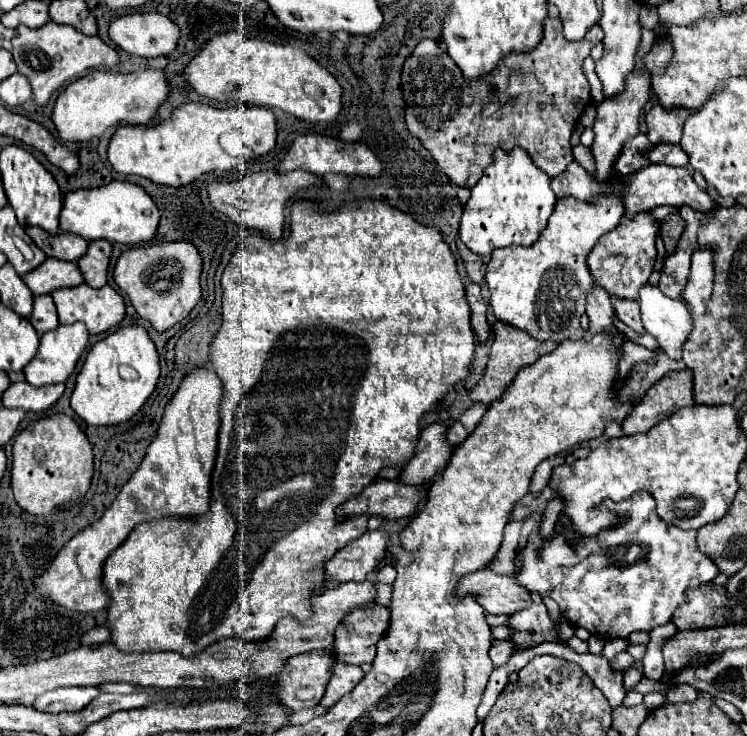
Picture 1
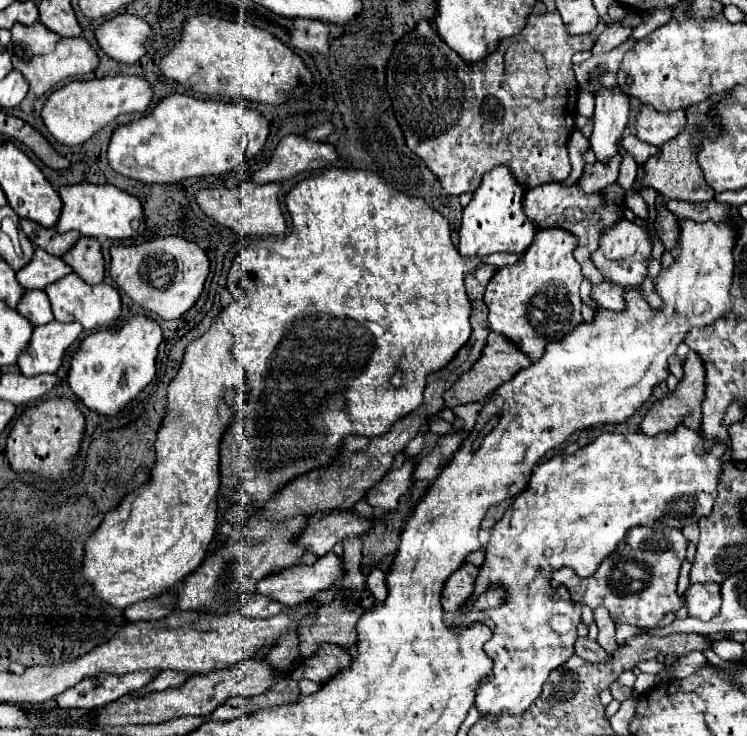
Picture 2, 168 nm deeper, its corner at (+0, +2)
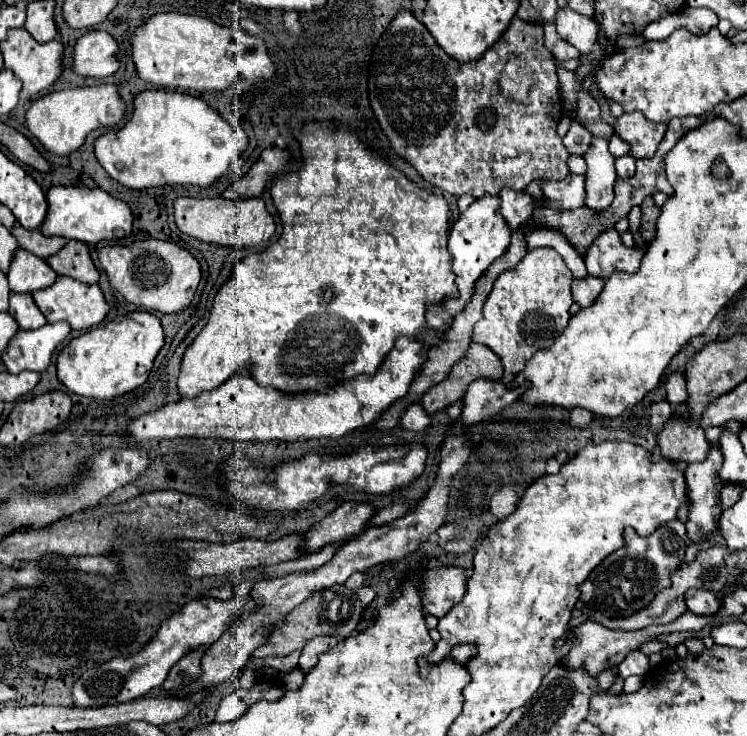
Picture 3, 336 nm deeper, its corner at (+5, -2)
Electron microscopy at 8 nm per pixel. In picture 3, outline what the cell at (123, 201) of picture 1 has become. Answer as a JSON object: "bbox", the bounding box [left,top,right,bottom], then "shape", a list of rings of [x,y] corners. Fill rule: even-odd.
{"bbox":[40,186,132,244],"shape":[[[54,186],[46,194],[48,198],[48,218],[40,226],[40,232],[44,236],[64,236],[66,240],[80,240],[86,244],[96,244],[102,240],[114,240],[116,230],[126,232],[126,236],[132,232],[132,210],[126,202],[110,196],[102,188],[84,188],[84,186]],[[70,190],[82,190],[82,192],[70,192]],[[90,190],[90,192],[84,192]]]}

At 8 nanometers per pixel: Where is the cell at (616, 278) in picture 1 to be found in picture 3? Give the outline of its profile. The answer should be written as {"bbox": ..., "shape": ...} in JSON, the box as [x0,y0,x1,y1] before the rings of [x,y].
{"bbox":[584,228,644,280],"shape":[[[612,228],[604,230],[604,234],[600,234],[596,242],[592,242],[584,262],[590,276],[606,280],[610,278],[612,272],[628,272],[628,274],[636,272],[640,268],[642,256],[644,250],[640,250],[638,246],[632,248],[624,246],[616,228]]]}

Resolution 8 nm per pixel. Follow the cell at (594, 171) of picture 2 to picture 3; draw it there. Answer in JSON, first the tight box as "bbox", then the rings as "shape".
{"bbox":[544,174,584,208],"shape":[[[570,174],[560,182],[544,182],[544,200],[548,208],[578,208],[584,206],[584,176]]]}

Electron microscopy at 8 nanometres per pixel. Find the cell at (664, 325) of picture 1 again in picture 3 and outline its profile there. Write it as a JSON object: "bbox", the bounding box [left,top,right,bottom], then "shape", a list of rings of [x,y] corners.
{"bbox":[664,374,688,404],"shape":[[[670,374],[664,382],[666,392],[668,392],[668,402],[672,404],[682,404],[686,402],[688,394],[686,394],[686,380],[682,374]]]}

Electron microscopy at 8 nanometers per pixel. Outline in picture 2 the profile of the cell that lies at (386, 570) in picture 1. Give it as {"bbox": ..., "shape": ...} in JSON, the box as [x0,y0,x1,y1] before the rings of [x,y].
{"bbox":[367,568,387,602],"shape":[[[373,568],[371,574],[367,576],[367,588],[371,590],[371,594],[375,596],[377,602],[383,602],[387,598],[387,586],[385,586],[385,572],[381,572],[379,568]]]}

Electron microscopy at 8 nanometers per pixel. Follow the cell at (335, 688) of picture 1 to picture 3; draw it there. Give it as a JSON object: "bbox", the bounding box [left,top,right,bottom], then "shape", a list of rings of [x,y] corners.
{"bbox":[298,636,338,674],"shape":[[[316,636],[316,638],[312,638],[312,640],[304,646],[304,650],[302,650],[298,668],[300,668],[304,674],[308,674],[308,672],[314,668],[314,664],[318,662],[318,654],[320,654],[322,650],[334,648],[336,642],[338,642],[338,638],[334,638],[334,636]]]}

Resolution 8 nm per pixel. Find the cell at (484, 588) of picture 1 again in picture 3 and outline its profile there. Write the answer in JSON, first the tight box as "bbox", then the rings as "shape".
{"bbox":[424,566,466,618],"shape":[[[440,566],[426,570],[424,576],[424,610],[436,618],[442,618],[452,606],[464,598],[466,572],[458,566]]]}

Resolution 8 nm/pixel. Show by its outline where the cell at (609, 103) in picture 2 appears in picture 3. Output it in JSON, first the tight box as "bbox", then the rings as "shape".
{"bbox":[584,136,616,212],"shape":[[[592,136],[590,148],[584,154],[584,160],[588,164],[586,172],[586,206],[602,212],[606,206],[610,206],[614,198],[614,182],[616,182],[616,158],[608,150],[610,138]]]}

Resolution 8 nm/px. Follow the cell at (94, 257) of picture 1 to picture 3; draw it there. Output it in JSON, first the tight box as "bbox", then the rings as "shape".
{"bbox":[46,240,100,284],"shape":[[[68,240],[68,244],[60,252],[50,256],[46,262],[60,276],[70,276],[84,284],[98,284],[100,272],[96,270],[90,258],[90,250],[84,242]]]}

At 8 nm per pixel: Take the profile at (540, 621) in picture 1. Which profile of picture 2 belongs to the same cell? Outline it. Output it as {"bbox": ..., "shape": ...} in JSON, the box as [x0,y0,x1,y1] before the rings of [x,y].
{"bbox":[471,426,725,718],"shape":[[[679,426],[671,434],[661,432],[659,436],[647,436],[641,432],[605,432],[575,454],[553,456],[533,470],[525,492],[515,498],[515,502],[491,530],[491,540],[485,548],[487,558],[479,570],[471,598],[471,602],[477,600],[491,586],[497,586],[505,592],[505,602],[497,610],[485,612],[495,622],[495,630],[491,640],[485,644],[485,652],[493,660],[491,680],[481,682],[475,690],[475,708],[483,718],[499,716],[505,710],[509,714],[521,714],[527,710],[541,694],[541,686],[545,684],[551,670],[559,668],[575,654],[575,628],[581,620],[581,610],[577,604],[573,604],[563,585],[558,588],[551,586],[553,570],[567,566],[575,574],[593,574],[603,558],[609,556],[625,538],[629,528],[653,526],[657,520],[673,528],[685,528],[709,514],[717,498],[717,482],[723,470],[719,458],[725,452],[725,444],[715,444],[707,454],[703,442],[705,440],[701,432],[693,432],[685,426]]]}

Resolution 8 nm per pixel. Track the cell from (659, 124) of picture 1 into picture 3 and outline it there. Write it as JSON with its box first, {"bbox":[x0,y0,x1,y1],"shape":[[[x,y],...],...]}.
{"bbox":[614,112,666,158],"shape":[[[640,112],[622,114],[614,126],[616,134],[632,146],[634,158],[652,158],[666,134],[666,124],[654,124]]]}

